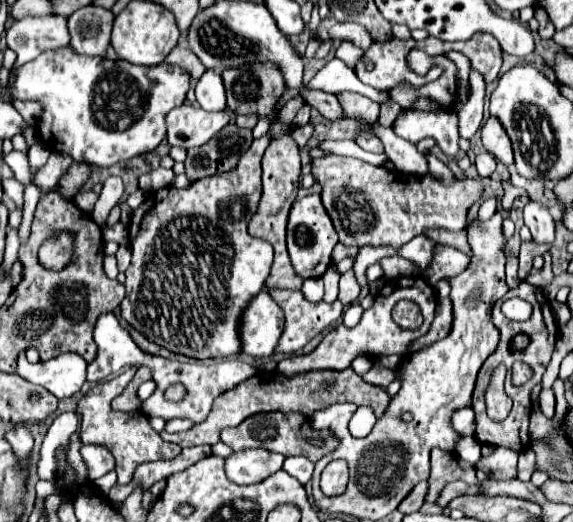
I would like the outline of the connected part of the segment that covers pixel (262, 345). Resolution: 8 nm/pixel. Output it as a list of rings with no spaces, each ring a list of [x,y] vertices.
[[[261,291],[243,311],[243,353],[249,353],[253,357],[271,357],[275,353],[281,333],[283,311],[279,311],[279,305],[271,299],[267,291]]]

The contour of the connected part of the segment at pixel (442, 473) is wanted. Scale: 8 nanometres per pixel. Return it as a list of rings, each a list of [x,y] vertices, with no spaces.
[[[441,449],[431,451],[431,477],[429,477],[429,491],[425,501],[435,503],[441,495],[443,487],[449,481],[465,481],[465,483],[479,483],[475,475],[475,467],[457,459],[457,455],[451,455]]]

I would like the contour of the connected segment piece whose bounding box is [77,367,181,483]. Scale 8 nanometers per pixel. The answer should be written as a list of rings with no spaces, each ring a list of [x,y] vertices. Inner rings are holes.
[[[129,367],[127,371],[123,371],[121,375],[103,381],[95,387],[91,387],[77,403],[77,413],[81,415],[81,429],[79,435],[83,439],[83,443],[97,443],[97,445],[105,445],[115,461],[117,461],[117,475],[119,475],[119,483],[129,483],[133,477],[133,471],[139,463],[143,461],[159,461],[159,459],[171,459],[177,457],[181,453],[179,445],[171,445],[167,441],[163,441],[159,437],[159,433],[155,433],[147,421],[147,415],[143,411],[135,411],[135,413],[121,413],[121,411],[113,411],[111,409],[111,401],[113,397],[117,397],[127,383],[133,379],[137,367]]]

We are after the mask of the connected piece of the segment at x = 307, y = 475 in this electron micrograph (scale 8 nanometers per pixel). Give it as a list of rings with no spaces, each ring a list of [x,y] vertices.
[[[287,457],[283,463],[283,469],[295,477],[297,481],[301,481],[303,485],[311,479],[313,475],[313,463],[307,457]]]

